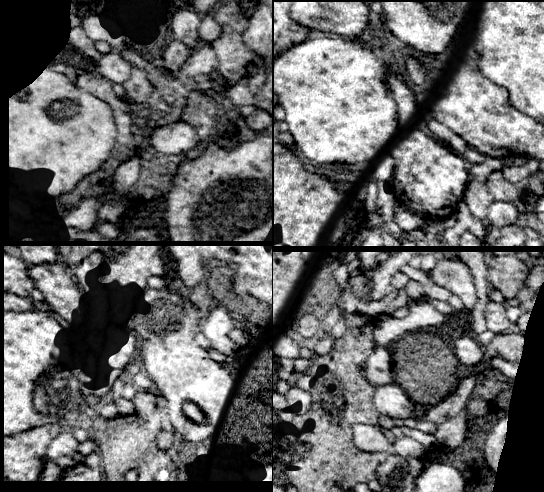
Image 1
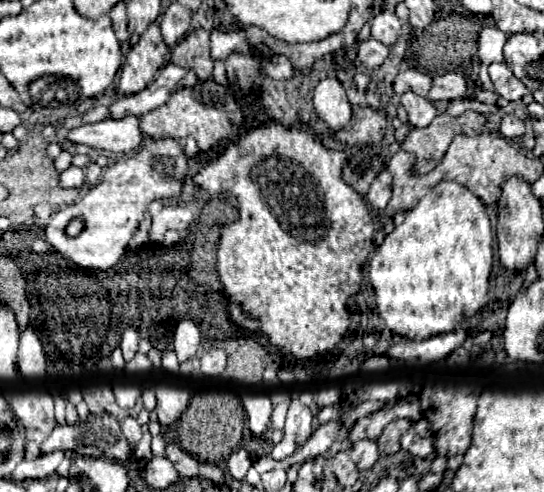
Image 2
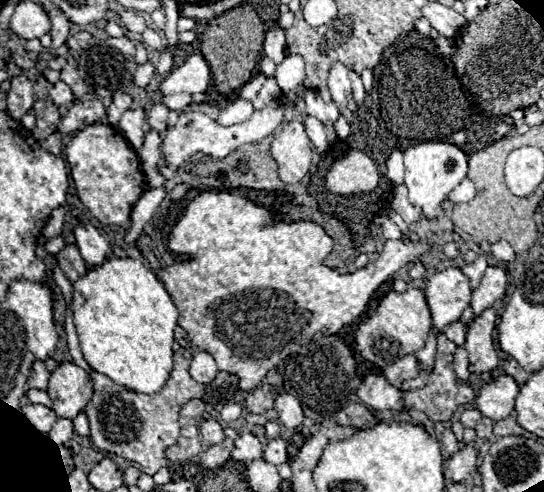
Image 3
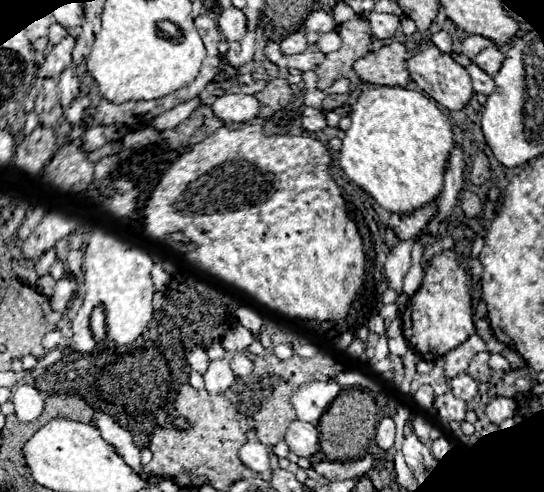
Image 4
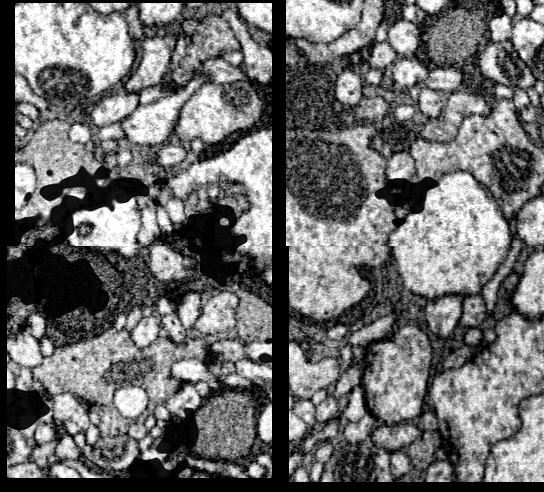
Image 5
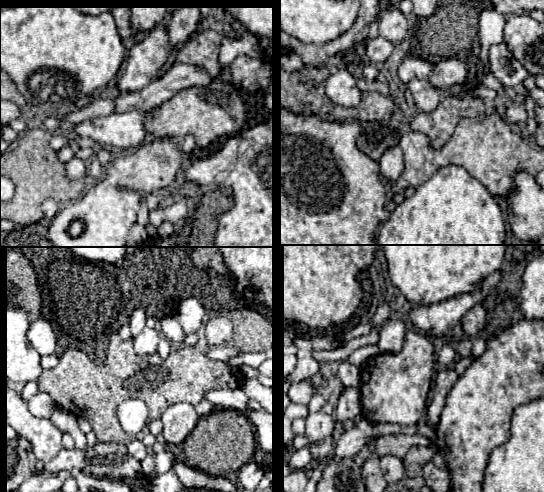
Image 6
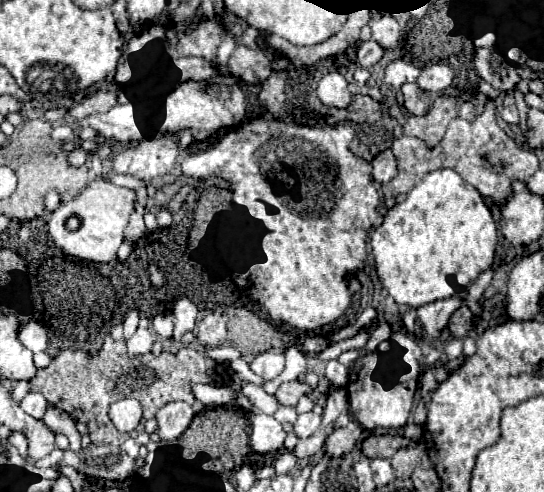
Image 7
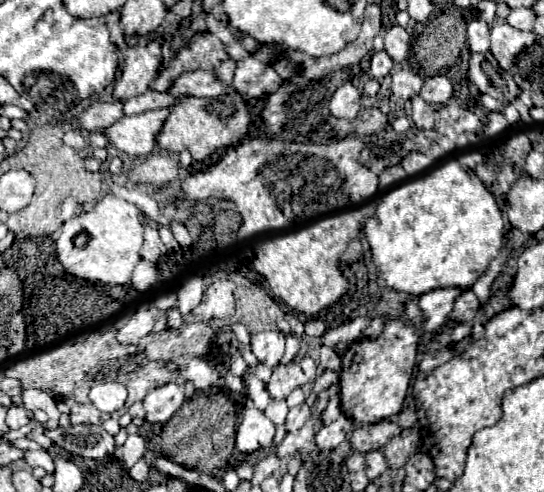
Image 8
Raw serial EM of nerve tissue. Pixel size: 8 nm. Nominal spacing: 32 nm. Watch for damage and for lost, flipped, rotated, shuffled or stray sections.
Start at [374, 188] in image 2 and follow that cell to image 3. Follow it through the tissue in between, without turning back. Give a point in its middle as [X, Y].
[202, 370]

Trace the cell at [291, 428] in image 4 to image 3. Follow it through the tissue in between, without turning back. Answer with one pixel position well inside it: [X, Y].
[274, 43]

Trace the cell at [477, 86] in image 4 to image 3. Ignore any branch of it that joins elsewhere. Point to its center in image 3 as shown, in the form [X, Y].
[38, 377]

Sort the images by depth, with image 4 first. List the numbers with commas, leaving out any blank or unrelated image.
4, 1, 2, 6, 7, 8, 5, 3

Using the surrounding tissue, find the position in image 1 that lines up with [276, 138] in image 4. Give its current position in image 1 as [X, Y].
[237, 151]

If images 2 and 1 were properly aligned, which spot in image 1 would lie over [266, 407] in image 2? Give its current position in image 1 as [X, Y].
[425, 304]

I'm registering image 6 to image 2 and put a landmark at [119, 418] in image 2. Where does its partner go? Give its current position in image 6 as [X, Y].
[125, 440]

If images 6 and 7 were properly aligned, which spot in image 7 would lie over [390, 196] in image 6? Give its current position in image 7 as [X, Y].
[381, 199]

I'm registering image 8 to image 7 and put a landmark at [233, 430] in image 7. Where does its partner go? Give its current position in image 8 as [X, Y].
[220, 423]

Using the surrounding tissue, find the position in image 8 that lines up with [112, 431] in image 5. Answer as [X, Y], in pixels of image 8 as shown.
[84, 422]

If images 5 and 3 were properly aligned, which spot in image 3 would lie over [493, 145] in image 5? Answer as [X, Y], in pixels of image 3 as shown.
[145, 428]

